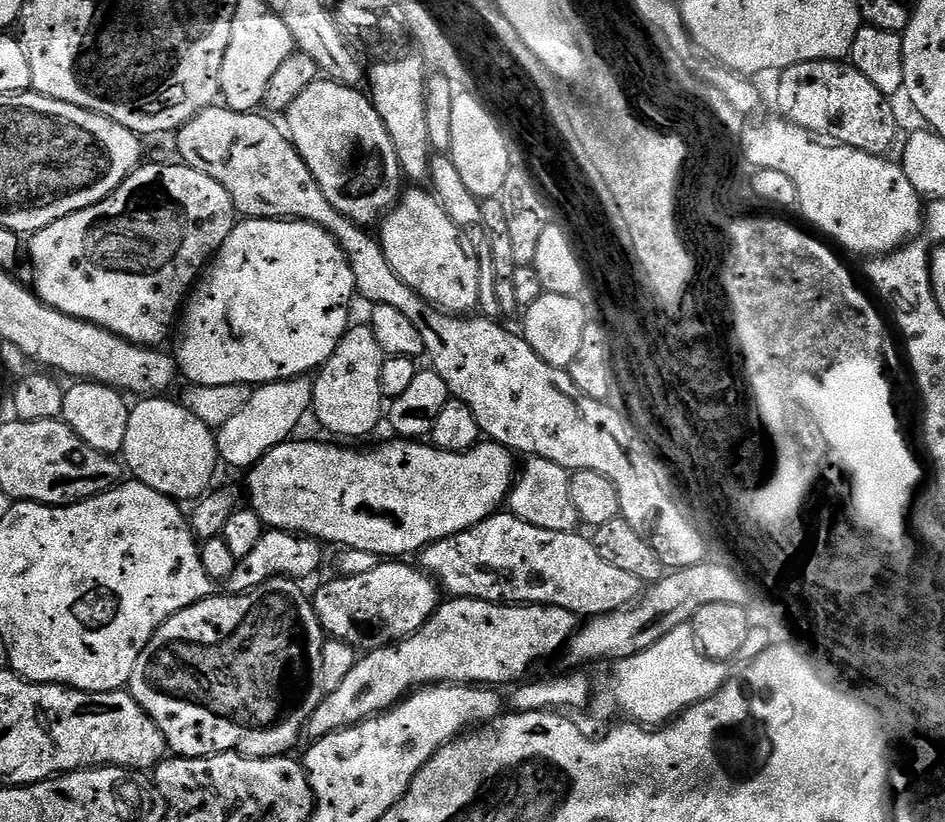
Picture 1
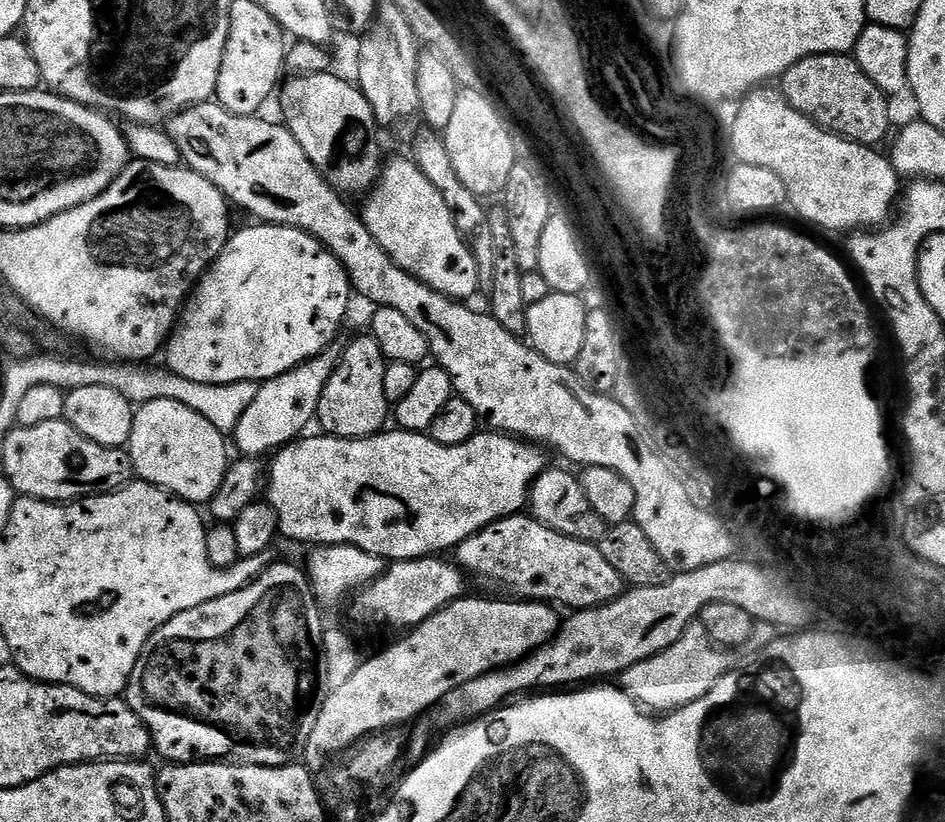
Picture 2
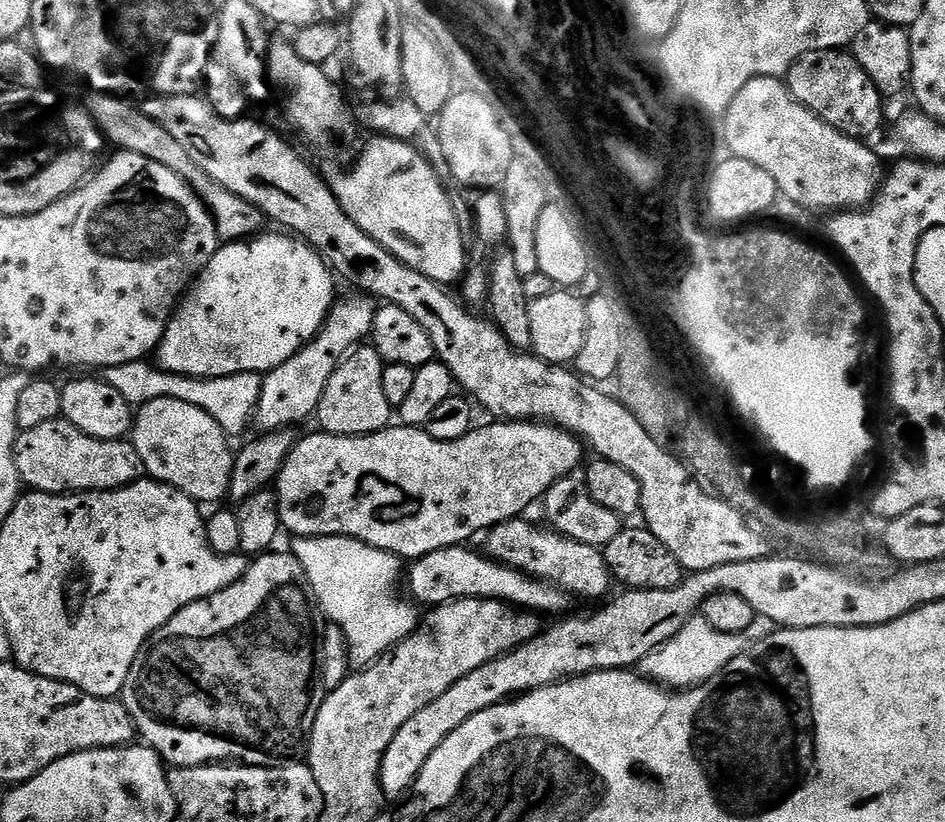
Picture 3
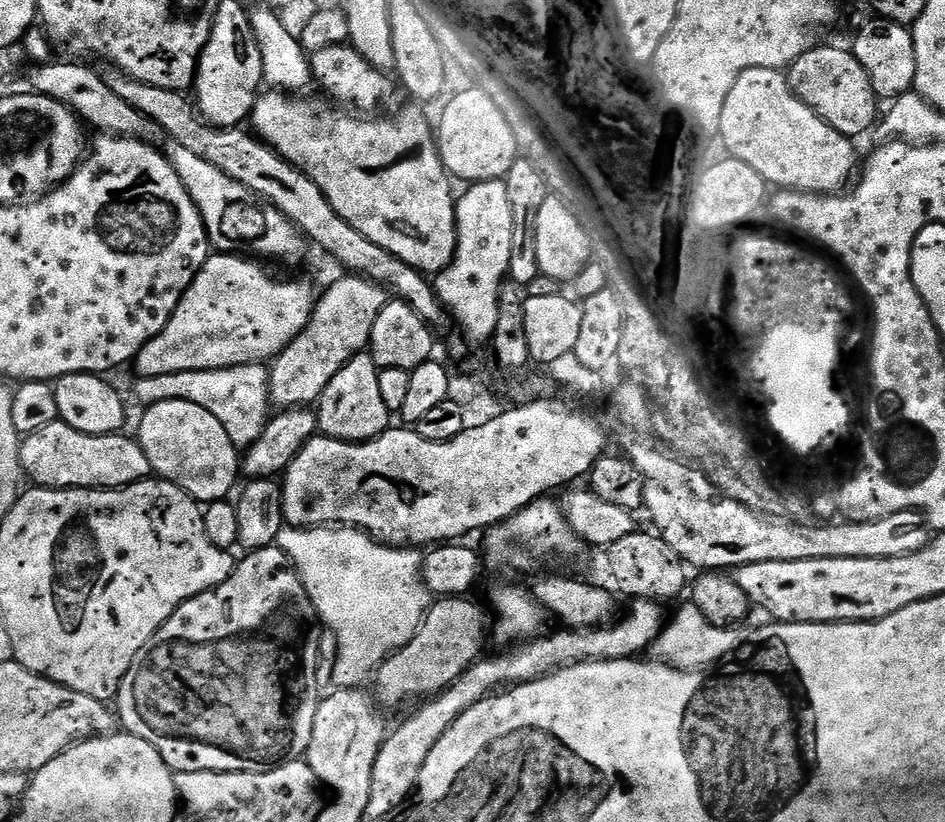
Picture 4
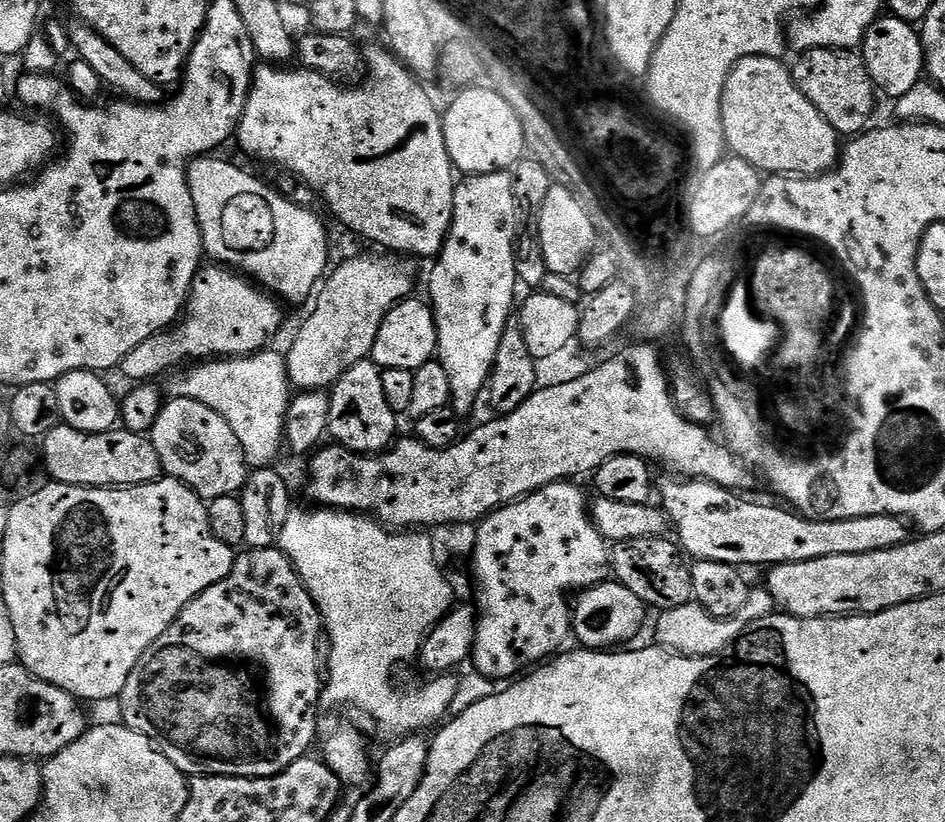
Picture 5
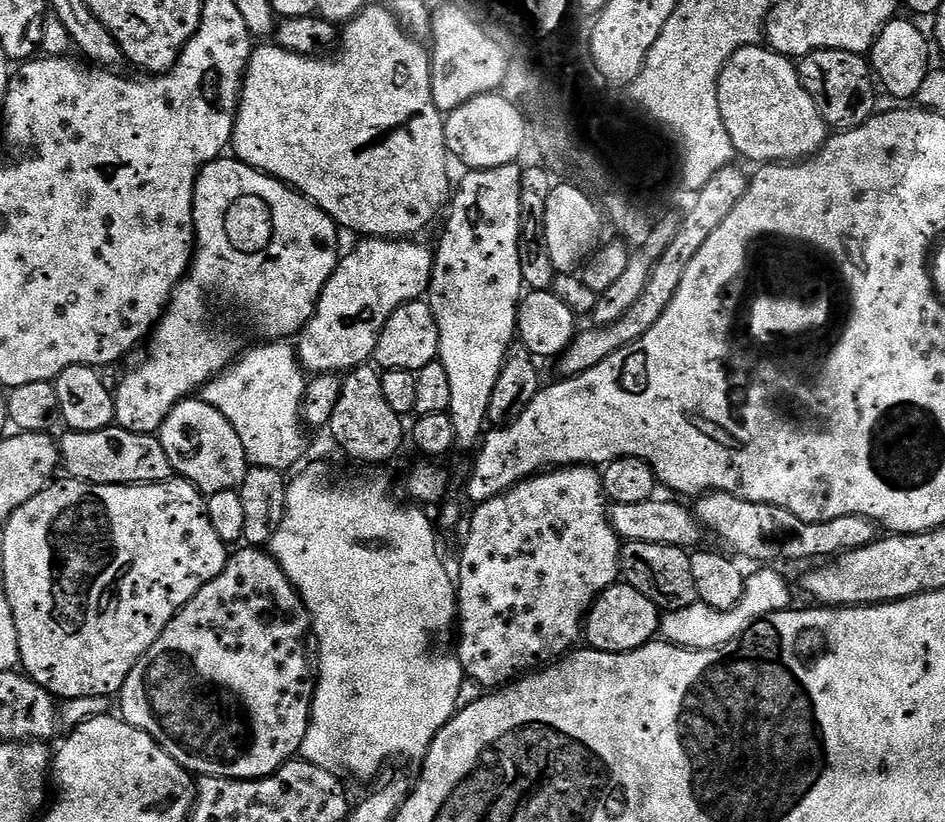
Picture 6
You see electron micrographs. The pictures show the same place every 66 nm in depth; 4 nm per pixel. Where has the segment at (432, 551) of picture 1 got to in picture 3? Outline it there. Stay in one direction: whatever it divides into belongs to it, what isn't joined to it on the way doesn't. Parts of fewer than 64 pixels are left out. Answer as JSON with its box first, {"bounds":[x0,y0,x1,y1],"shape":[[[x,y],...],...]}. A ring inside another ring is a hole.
{"bounds":[483,518,614,600],"shape":[[[528,518],[508,520],[505,524],[496,524],[488,529],[483,551],[499,564],[505,564],[525,572],[547,584],[556,584],[573,597],[584,600],[596,600],[599,596],[609,595],[608,587],[614,584],[614,577],[608,571],[604,553],[594,546],[586,546],[577,540],[561,536],[551,527],[539,528],[531,524]]]}

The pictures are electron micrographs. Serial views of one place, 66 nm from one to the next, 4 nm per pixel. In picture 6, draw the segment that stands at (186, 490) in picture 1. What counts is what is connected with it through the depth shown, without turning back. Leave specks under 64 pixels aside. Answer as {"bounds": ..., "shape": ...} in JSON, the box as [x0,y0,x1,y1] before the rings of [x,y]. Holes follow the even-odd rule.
{"bounds":[158,398,250,497],"shape":[[[189,398],[176,404],[158,435],[173,473],[181,480],[190,481],[205,497],[218,494],[218,490],[239,489],[246,478],[250,465],[242,438],[238,438],[228,419],[203,398]]]}

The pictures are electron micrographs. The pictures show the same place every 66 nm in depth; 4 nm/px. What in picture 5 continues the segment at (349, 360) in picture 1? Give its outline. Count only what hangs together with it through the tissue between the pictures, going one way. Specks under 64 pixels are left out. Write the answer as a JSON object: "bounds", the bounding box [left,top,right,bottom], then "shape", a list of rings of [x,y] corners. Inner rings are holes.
{"bounds":[328,359,398,454],"shape":[[[371,359],[359,360],[330,389],[330,422],[328,436],[339,447],[349,452],[379,454],[391,447],[397,439],[396,420],[398,414],[386,402],[386,390],[382,390],[382,369]]]}

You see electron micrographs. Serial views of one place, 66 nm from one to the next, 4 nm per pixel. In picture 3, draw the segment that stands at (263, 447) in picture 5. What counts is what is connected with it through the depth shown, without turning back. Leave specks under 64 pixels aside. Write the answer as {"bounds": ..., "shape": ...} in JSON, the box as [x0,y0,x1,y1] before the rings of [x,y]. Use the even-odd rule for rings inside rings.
{"bounds":[102,359,264,438],"shape":[[[147,359],[126,362],[122,366],[105,368],[102,372],[102,379],[126,402],[133,406],[143,406],[161,400],[162,398],[174,398],[178,402],[190,402],[190,406],[198,406],[198,410],[206,410],[218,426],[230,438],[236,438],[247,430],[248,424],[253,423],[256,404],[260,401],[260,391],[264,385],[261,373],[247,372],[246,374],[230,374],[213,380],[199,380],[193,376],[179,376],[173,372],[164,372],[155,363]]]}

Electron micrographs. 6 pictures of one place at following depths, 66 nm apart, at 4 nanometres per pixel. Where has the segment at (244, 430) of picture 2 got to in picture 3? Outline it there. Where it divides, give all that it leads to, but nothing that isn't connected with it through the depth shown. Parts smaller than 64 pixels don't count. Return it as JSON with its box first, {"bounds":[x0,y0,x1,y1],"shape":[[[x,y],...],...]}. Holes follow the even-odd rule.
{"bounds":[254,299,377,433],"shape":[[[341,299],[333,304],[328,321],[322,325],[317,336],[298,354],[294,354],[294,358],[282,362],[282,366],[263,377],[264,385],[254,413],[255,427],[260,427],[261,433],[288,430],[296,426],[292,424],[302,423],[307,416],[317,415],[326,382],[330,382],[334,370],[338,370],[345,356],[361,347],[372,335],[377,305],[371,299],[360,299],[364,300]]]}

